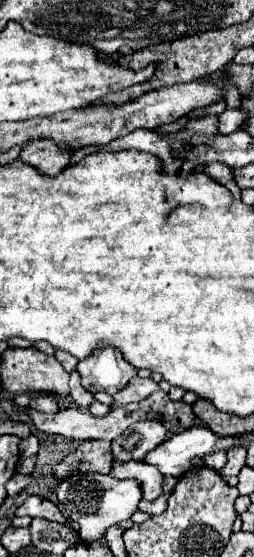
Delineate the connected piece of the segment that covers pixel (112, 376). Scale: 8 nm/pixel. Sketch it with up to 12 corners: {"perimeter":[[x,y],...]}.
{"perimeter":[[115,347],[95,349],[77,371],[89,393],[123,391],[137,375]]}

